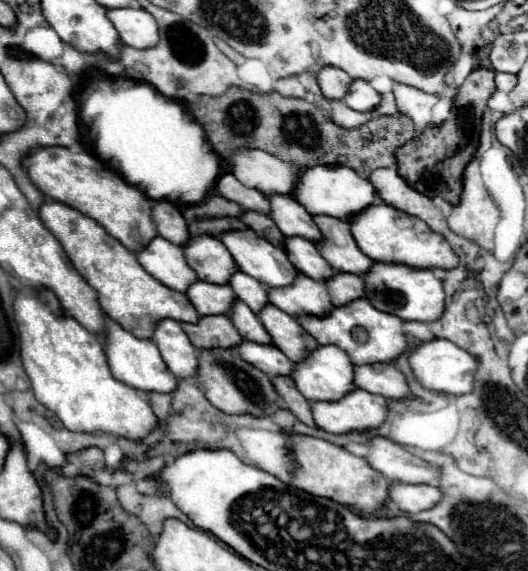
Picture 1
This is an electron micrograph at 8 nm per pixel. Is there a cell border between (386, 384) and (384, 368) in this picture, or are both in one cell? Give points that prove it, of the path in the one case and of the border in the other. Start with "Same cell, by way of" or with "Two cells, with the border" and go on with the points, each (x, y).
Same cell, by way of (393, 378)

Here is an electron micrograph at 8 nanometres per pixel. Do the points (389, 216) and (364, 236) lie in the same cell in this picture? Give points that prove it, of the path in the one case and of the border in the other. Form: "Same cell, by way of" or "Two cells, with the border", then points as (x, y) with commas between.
Same cell, by way of (373, 224)

